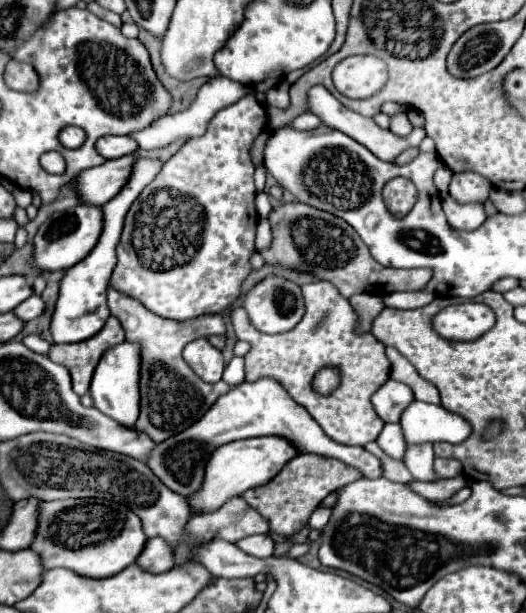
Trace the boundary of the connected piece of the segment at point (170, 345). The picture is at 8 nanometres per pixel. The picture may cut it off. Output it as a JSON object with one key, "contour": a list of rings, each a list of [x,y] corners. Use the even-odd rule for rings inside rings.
{"contour":[[[113,288],[107,290],[111,314],[121,322],[125,330],[125,338],[131,342],[139,342],[143,350],[143,364],[141,364],[141,414],[135,424],[137,430],[149,434],[153,442],[161,442],[179,434],[181,430],[189,428],[195,420],[199,420],[219,396],[227,394],[227,384],[221,380],[217,384],[207,384],[193,370],[183,362],[181,352],[183,348],[193,342],[195,338],[211,335],[224,335],[225,326],[221,316],[197,316],[185,322],[165,320],[153,312],[149,312],[141,302],[127,298]]]}

